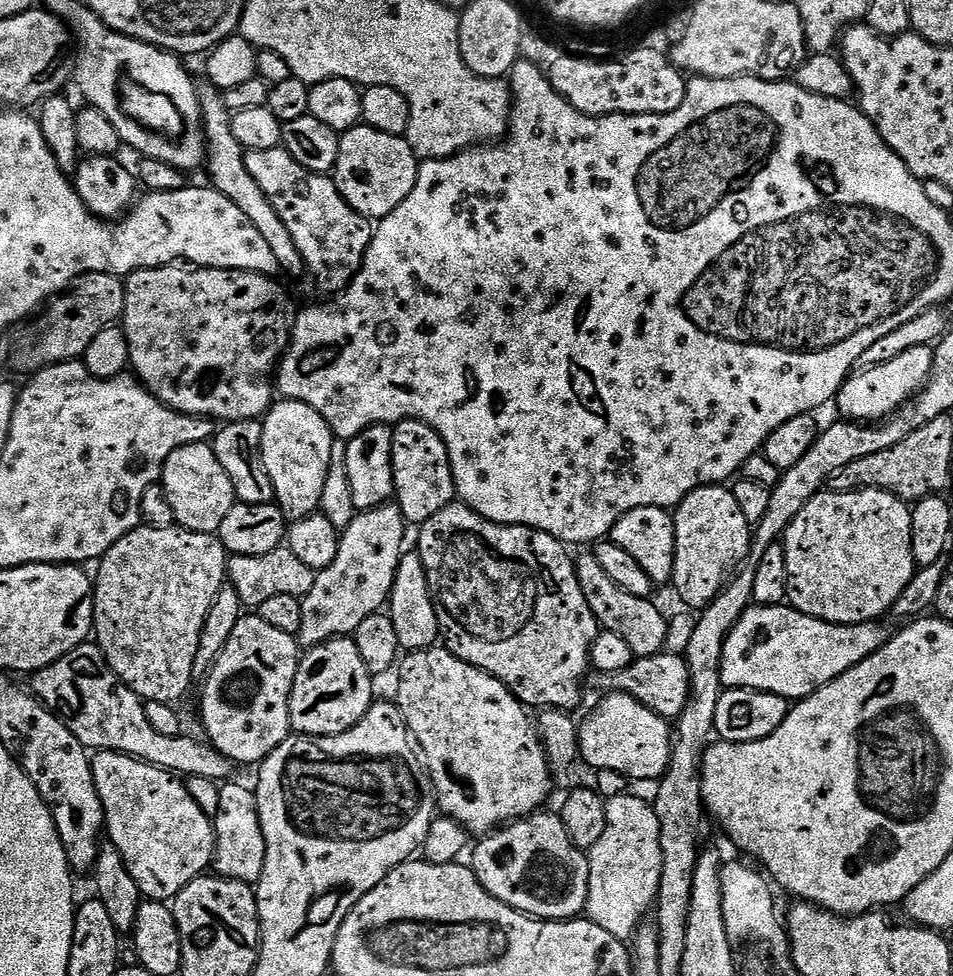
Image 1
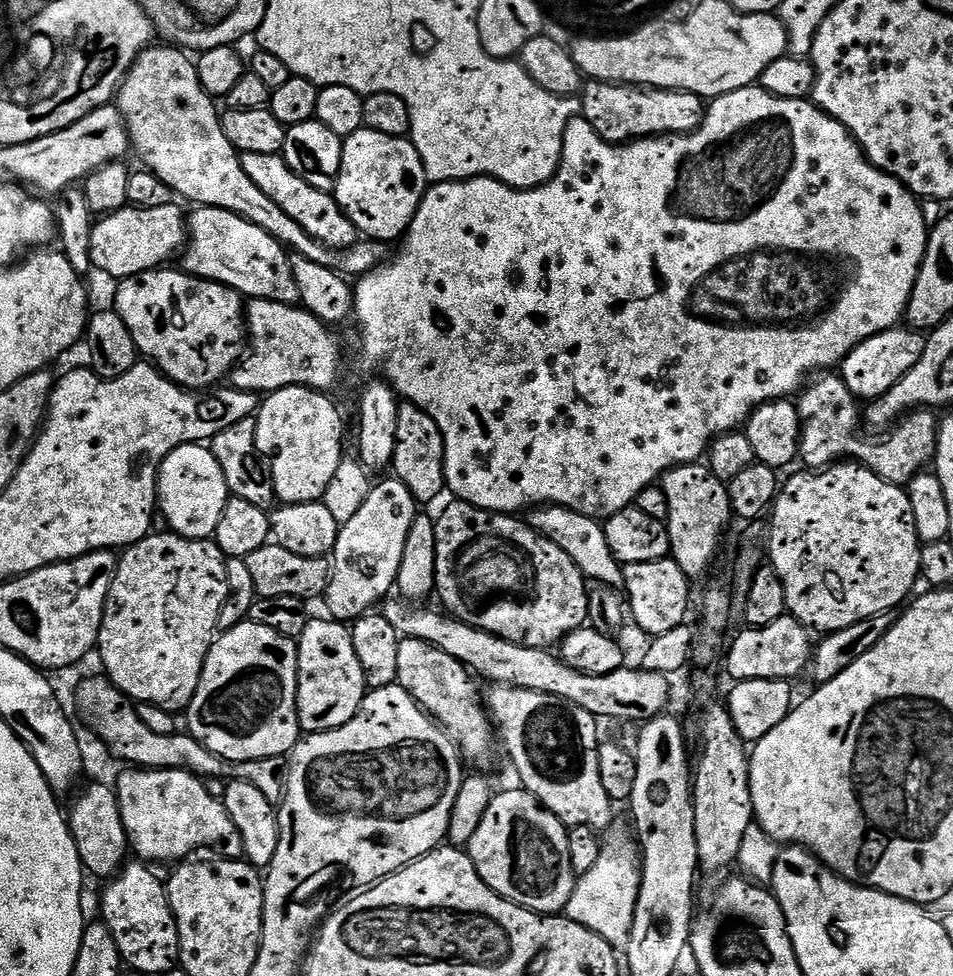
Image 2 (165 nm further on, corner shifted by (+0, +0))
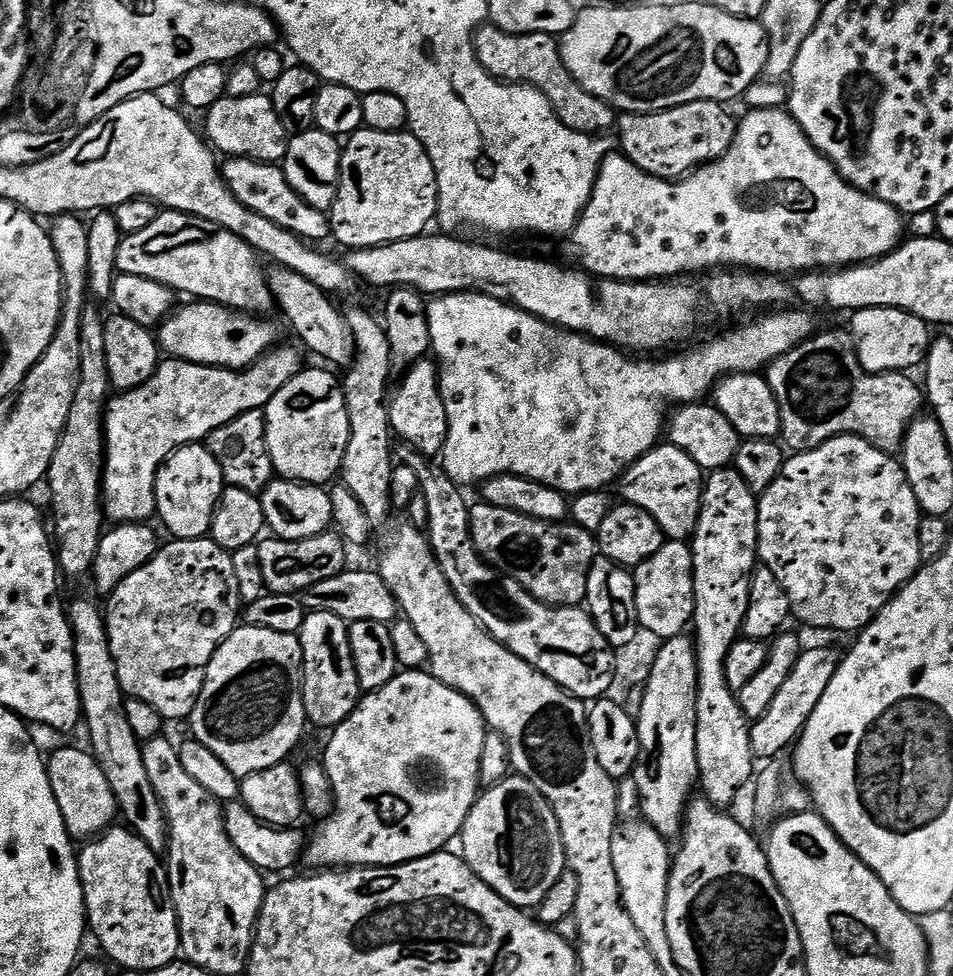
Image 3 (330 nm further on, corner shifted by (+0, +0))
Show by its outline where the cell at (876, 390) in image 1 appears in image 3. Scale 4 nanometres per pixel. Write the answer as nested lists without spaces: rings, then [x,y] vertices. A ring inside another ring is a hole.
[[[863,308],[861,312],[851,313],[850,320],[850,335],[856,346],[856,358],[865,372],[902,372],[919,369],[923,365],[929,346],[924,336],[930,331],[930,326],[922,318],[897,308]]]

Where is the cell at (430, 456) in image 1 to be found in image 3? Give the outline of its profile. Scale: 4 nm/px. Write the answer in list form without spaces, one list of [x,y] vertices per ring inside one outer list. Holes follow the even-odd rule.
[[[425,358],[413,364],[407,372],[399,377],[400,385],[395,385],[394,395],[388,405],[388,417],[392,423],[392,431],[397,437],[404,439],[403,443],[416,452],[429,458],[436,458],[443,453],[444,443],[448,437],[448,415],[446,406],[440,397],[440,373],[437,365],[431,359]]]

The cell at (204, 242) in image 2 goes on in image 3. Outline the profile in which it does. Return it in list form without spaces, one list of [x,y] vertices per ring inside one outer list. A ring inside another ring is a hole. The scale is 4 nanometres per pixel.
[[[279,266],[273,267],[267,273],[268,285],[272,291],[272,299],[275,307],[280,308],[282,315],[288,319],[290,327],[296,331],[296,336],[301,340],[299,343],[305,349],[309,348],[316,356],[321,356],[325,360],[323,363],[328,366],[332,364],[351,365],[354,349],[352,347],[352,333],[348,331],[348,322],[342,312],[338,312],[332,303],[333,297],[314,286],[302,274],[294,274],[288,268]]]

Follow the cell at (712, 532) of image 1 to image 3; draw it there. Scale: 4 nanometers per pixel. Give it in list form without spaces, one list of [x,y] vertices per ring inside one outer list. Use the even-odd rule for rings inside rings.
[[[664,442],[647,452],[642,459],[635,460],[620,477],[619,499],[646,510],[646,514],[650,514],[650,518],[658,522],[668,540],[688,542],[698,526],[705,479],[705,473],[696,465],[694,458],[690,458],[690,454]]]

